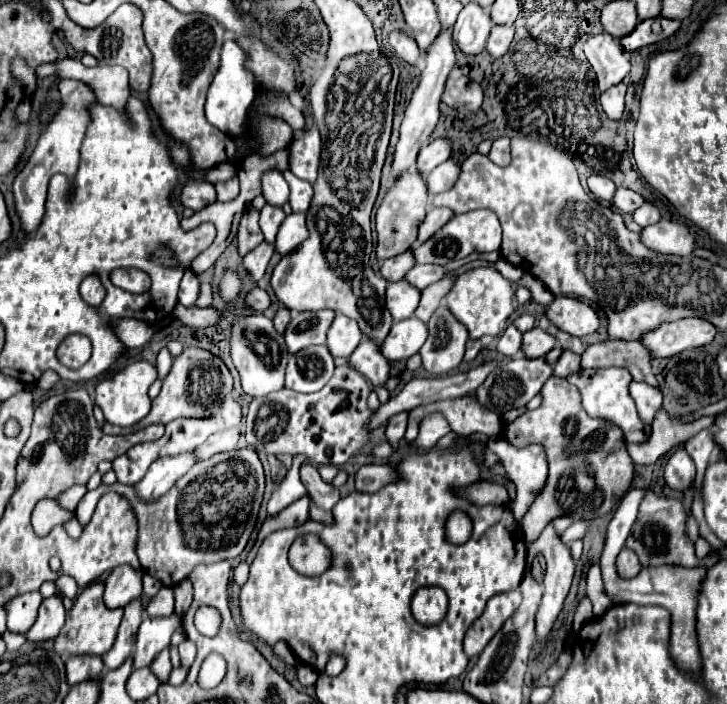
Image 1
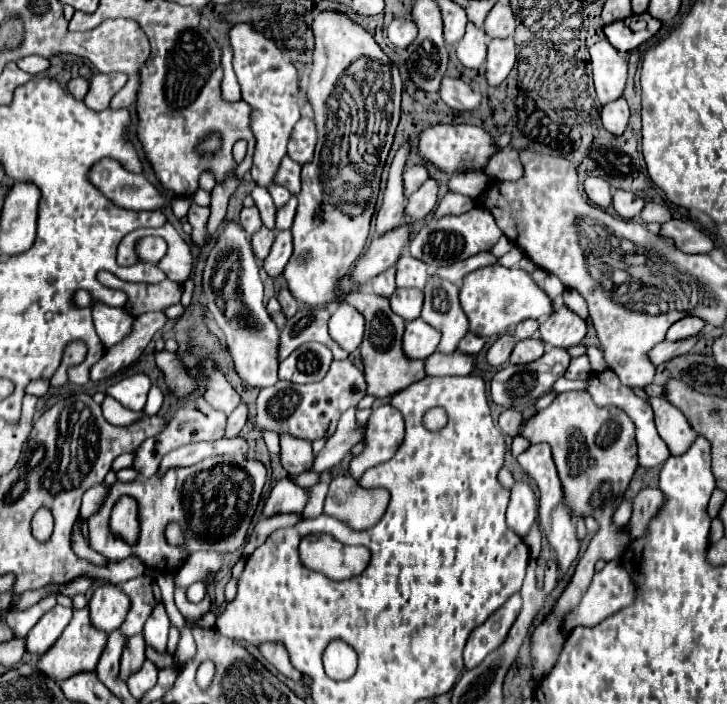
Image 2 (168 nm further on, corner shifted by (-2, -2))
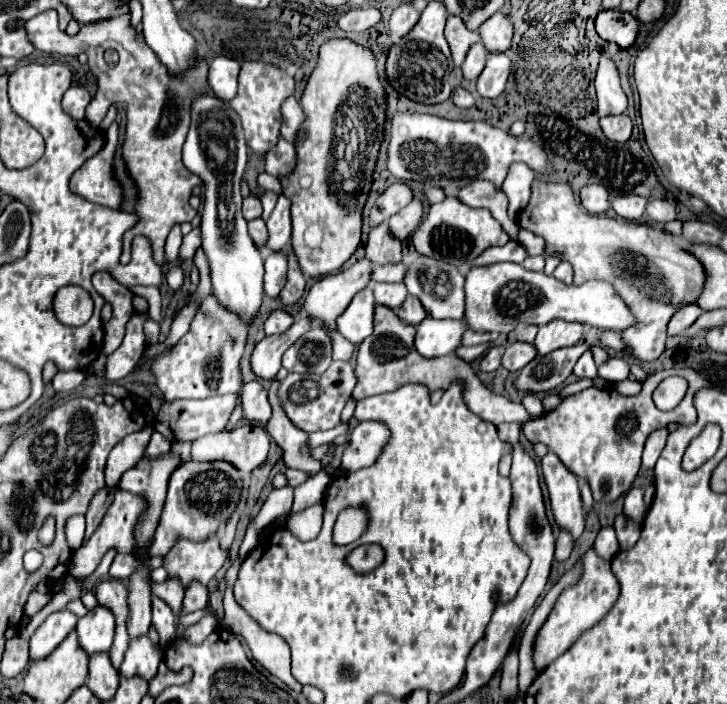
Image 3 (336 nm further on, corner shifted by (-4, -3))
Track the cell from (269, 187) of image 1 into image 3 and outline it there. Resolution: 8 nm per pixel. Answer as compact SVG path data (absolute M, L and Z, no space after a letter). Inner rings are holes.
M246 62L242 66L238 78L238 94L230 102L230 106L238 112L246 134L246 142L254 152L266 154L270 148L276 146L280 124L282 124L280 104L292 94L294 94L294 78L288 76L284 70L266 66L262 62Z

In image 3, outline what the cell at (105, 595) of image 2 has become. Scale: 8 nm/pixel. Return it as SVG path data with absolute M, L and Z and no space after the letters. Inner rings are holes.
M96 606L76 624L78 644L86 654L108 652L114 638L114 616L108 608Z

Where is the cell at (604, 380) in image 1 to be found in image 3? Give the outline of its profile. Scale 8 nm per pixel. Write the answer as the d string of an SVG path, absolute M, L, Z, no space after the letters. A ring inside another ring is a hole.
M656 430L648 436L644 452L642 452L642 468L650 468L650 470L654 468L656 460L660 458L660 452L666 444L666 438L668 438L668 430Z

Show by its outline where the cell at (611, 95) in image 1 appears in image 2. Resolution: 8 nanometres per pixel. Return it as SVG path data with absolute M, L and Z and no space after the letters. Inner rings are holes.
M624 97L612 101L612 103L606 103L600 111L600 117L602 117L602 125L614 133L614 135L622 135L624 129L626 129L626 123L628 123L628 117L630 117L630 109L628 109L628 103Z

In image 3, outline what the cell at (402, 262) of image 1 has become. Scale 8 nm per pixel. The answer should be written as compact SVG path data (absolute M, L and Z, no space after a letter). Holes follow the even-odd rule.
M386 282L374 284L376 304L396 310L406 300L406 296L408 296L408 292L406 292L406 286L402 286L402 284L386 284Z

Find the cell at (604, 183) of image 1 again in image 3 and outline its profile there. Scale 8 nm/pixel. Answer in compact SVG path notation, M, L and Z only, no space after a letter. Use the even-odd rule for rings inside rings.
M592 184L592 186L584 186L580 190L580 200L582 206L590 212L590 214L604 214L610 206L608 202L608 190L604 186Z

